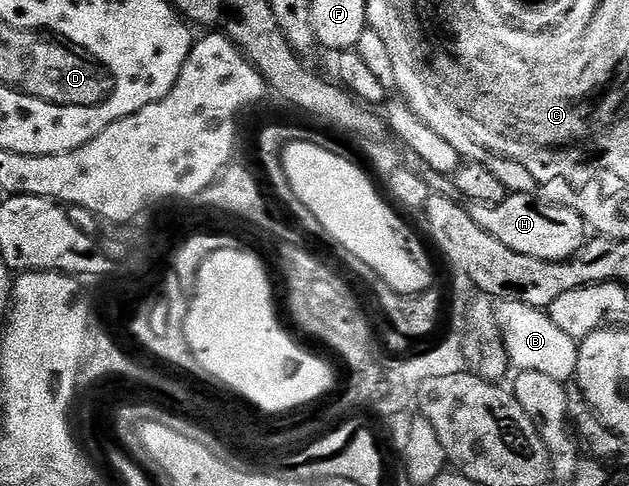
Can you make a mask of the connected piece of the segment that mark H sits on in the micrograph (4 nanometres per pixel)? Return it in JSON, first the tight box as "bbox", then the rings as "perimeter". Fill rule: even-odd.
{"bbox":[469,193,588,262],"perimeter":[[[507,193],[502,202],[476,202],[469,207],[472,220],[484,228],[500,244],[508,244],[512,252],[532,256],[536,260],[564,262],[584,245],[588,238],[588,227],[579,214],[572,208],[551,202],[545,196],[533,194]]]}

